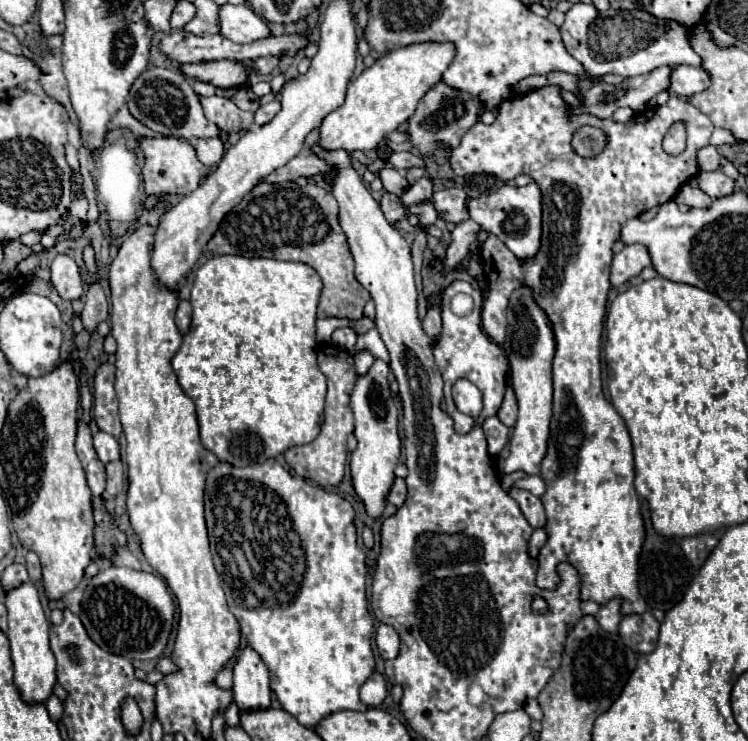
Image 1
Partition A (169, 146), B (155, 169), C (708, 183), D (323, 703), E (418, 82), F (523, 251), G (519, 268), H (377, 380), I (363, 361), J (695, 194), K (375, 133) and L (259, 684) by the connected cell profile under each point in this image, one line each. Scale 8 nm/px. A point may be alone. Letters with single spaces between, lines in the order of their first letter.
A B
C
D
E K
F
G
H
I
J
L

